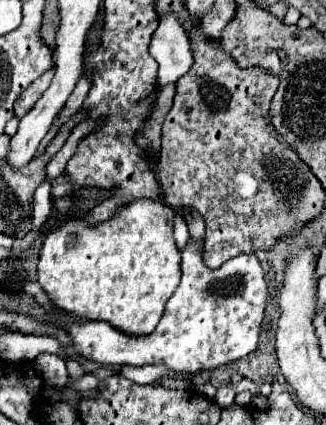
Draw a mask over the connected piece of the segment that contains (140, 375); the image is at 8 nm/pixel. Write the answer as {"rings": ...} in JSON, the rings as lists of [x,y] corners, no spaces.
{"rings":[[[124,365],[121,368],[121,375],[131,379],[133,383],[147,385],[147,383],[155,383],[159,377],[175,377],[176,375],[181,375],[181,373],[167,371],[164,365],[145,365],[142,367]]]}

